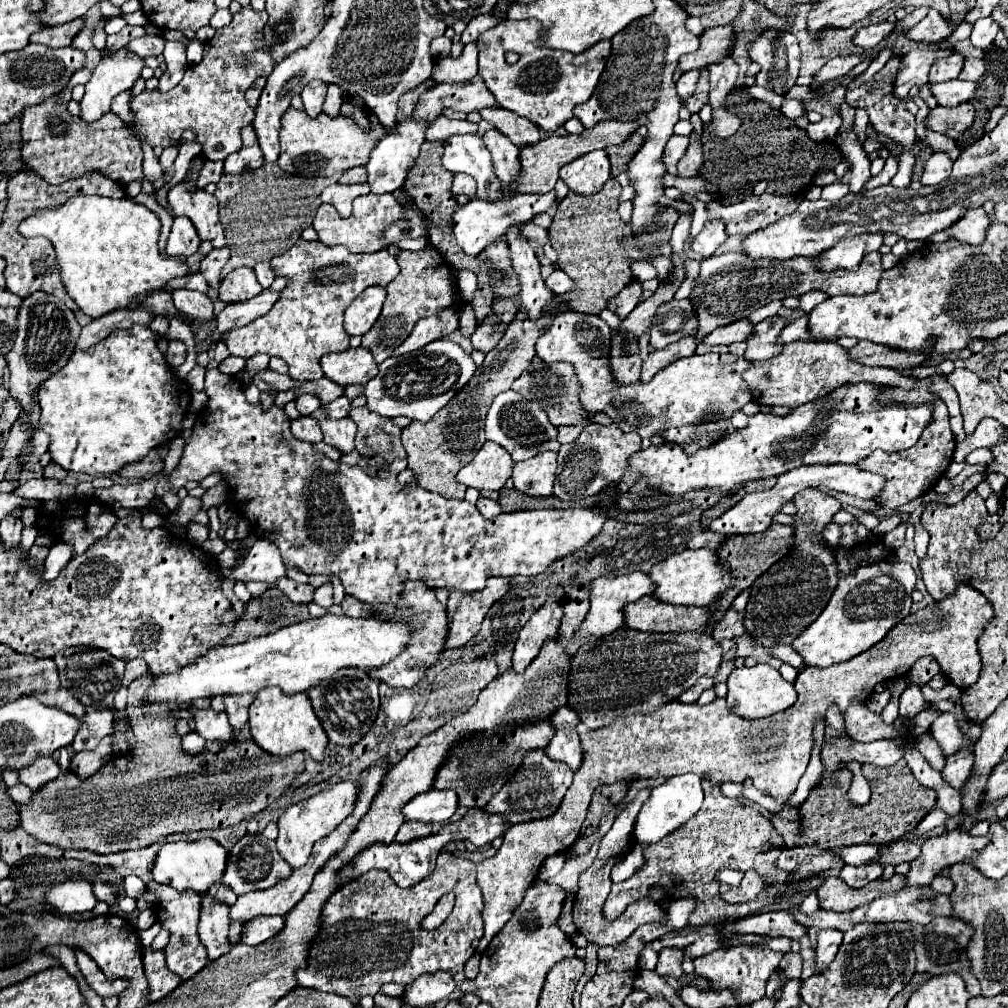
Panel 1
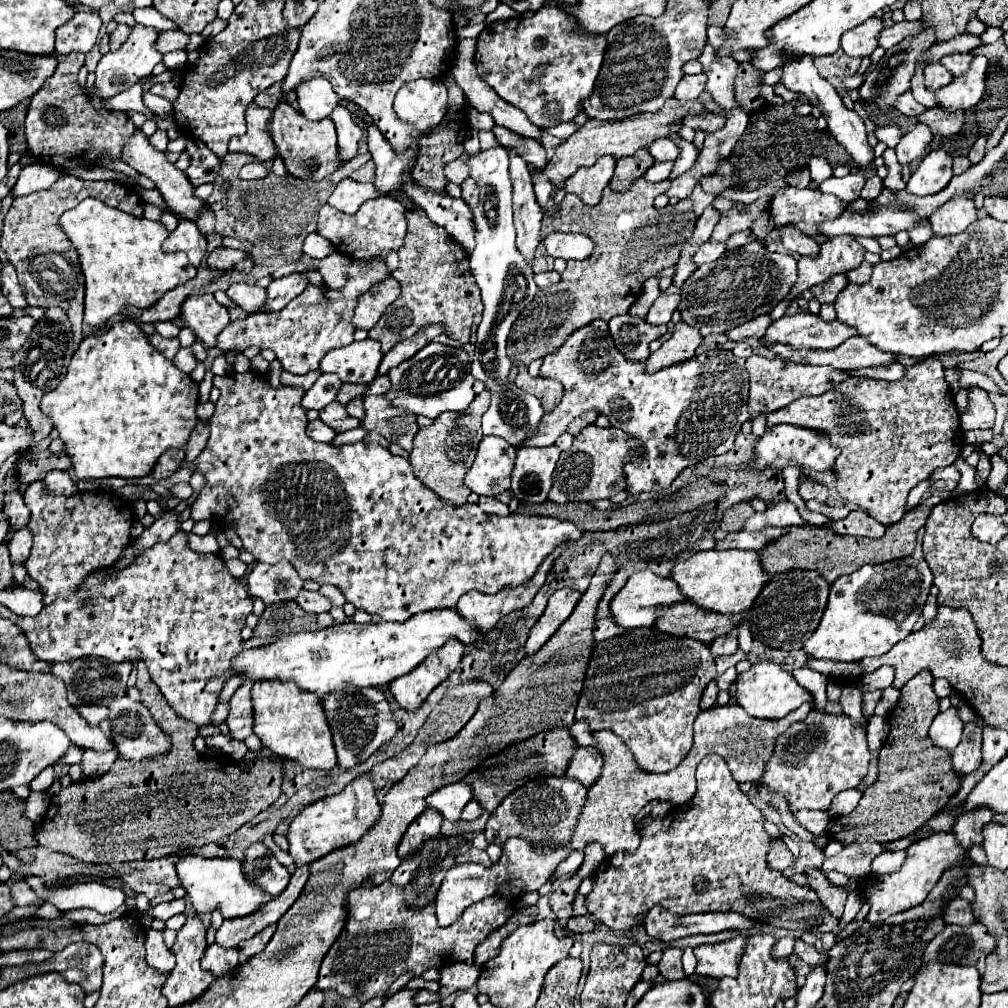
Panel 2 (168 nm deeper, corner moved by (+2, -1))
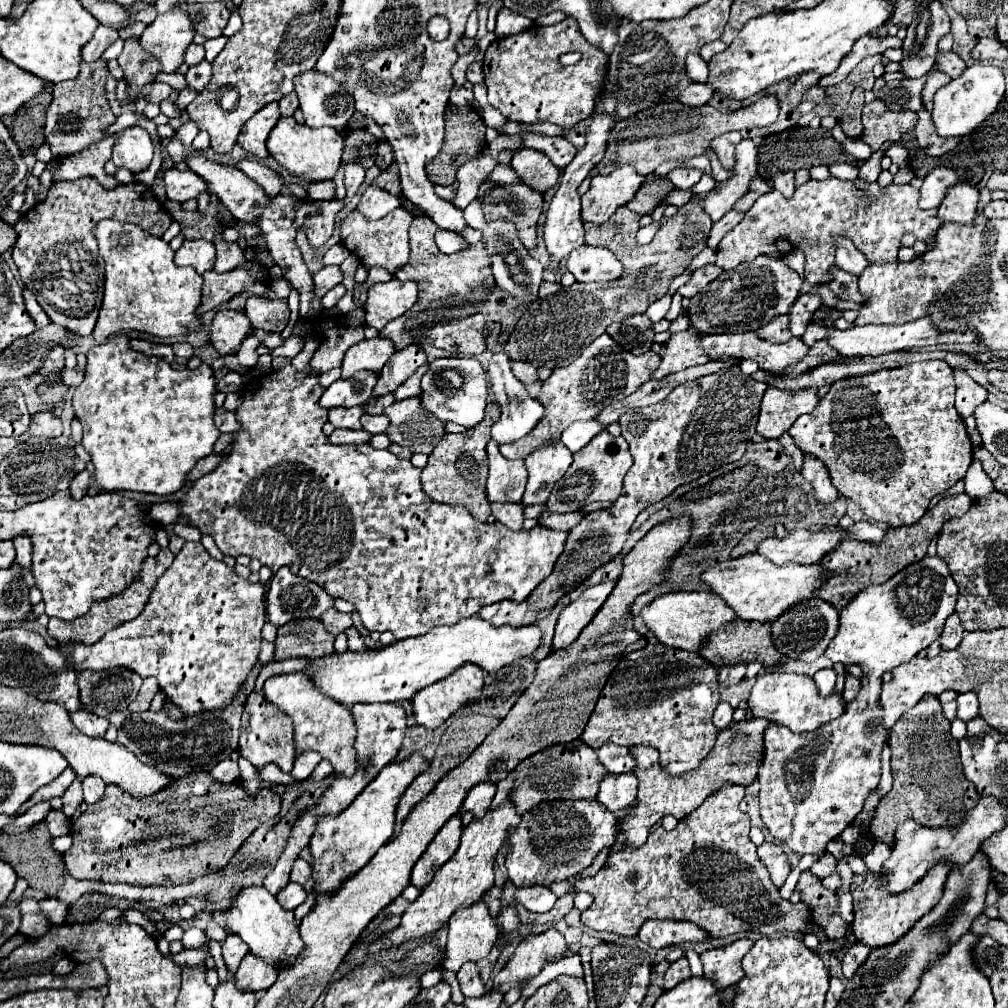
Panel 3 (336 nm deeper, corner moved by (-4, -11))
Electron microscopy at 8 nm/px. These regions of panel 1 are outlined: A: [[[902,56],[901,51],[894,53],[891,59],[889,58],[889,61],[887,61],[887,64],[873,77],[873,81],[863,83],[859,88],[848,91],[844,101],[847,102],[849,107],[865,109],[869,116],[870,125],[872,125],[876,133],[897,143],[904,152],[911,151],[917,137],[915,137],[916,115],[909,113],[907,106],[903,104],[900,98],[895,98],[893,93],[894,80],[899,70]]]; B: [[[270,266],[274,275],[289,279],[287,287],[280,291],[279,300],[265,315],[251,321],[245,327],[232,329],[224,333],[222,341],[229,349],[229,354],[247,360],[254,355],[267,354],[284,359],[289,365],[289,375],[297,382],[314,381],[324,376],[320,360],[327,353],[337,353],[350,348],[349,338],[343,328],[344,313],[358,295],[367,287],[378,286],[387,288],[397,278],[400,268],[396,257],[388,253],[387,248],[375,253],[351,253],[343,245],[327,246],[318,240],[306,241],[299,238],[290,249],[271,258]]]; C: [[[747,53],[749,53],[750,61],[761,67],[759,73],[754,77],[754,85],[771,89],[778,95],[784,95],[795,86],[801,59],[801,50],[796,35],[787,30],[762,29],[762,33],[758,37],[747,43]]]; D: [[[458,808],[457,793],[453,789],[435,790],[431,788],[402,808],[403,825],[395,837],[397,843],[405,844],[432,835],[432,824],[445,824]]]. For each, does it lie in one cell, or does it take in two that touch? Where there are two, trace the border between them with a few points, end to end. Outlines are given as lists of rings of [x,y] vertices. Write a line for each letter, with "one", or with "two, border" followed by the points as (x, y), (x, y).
A: one
B: one
C: one
D: two, border (404, 822), (418, 820), (432, 823)

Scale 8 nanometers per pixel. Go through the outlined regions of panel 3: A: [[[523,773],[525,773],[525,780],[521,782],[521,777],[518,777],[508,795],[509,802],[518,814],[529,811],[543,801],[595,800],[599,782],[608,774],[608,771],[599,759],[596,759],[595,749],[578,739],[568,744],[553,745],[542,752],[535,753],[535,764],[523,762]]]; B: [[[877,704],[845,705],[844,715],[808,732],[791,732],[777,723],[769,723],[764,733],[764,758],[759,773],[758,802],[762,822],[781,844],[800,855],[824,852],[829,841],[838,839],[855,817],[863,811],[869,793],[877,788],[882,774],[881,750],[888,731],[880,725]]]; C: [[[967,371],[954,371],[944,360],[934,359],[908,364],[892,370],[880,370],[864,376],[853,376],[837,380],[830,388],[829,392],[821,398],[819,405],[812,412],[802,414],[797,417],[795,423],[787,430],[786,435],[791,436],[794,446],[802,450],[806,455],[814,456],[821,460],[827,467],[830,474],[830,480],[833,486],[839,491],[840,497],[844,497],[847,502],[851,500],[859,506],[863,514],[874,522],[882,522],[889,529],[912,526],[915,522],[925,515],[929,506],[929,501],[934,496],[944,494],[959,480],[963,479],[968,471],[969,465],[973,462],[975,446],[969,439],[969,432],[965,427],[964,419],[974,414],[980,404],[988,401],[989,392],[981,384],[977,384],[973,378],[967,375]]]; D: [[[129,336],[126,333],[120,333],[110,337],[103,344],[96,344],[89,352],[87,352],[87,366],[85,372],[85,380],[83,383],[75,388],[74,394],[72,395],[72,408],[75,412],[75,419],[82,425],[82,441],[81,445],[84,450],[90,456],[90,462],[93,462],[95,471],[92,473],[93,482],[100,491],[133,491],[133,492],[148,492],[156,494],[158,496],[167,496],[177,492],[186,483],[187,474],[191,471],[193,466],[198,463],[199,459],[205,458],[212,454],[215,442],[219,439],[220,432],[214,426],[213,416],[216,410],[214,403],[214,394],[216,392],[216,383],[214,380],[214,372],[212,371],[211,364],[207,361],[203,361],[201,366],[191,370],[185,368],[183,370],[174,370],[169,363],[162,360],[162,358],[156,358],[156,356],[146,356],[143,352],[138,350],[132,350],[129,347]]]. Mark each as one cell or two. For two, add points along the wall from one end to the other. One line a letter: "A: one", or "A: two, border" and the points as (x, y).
A: one
B: one
C: two, border (954, 371), (955, 409), (963, 419)
D: one

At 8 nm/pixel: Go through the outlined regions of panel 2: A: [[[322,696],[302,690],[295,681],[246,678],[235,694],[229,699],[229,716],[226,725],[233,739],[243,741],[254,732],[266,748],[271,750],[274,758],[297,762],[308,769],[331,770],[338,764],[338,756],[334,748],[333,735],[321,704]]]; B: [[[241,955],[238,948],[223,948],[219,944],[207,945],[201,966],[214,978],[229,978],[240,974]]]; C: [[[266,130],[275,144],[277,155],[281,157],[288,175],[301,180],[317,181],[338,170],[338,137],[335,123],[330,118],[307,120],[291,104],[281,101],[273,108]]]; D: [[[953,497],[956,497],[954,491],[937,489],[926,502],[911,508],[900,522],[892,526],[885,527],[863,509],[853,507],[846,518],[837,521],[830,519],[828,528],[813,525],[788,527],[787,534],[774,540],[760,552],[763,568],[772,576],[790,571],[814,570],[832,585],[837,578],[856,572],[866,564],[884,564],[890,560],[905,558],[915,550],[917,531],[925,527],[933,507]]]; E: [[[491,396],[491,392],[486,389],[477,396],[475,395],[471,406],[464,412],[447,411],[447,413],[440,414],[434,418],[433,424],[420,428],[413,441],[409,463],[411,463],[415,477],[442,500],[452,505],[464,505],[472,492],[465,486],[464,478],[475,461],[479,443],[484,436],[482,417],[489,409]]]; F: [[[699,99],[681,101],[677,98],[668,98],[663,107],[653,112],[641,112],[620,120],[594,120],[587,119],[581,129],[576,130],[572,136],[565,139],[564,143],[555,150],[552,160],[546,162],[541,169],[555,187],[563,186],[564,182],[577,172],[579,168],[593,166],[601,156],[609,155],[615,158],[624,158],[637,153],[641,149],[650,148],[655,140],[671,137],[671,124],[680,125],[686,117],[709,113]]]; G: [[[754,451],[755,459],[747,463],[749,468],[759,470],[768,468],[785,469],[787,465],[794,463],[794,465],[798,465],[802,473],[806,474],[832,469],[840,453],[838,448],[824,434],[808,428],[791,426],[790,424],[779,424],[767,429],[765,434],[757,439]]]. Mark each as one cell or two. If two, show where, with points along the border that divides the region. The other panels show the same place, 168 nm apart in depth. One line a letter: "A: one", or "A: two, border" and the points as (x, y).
A: two, border (254, 681), (250, 689), (253, 708), (252, 729), (254, 731)
B: one
C: one
D: two, border (828, 527), (841, 534), (854, 534), (873, 538), (881, 537), (886, 527)
E: one
F: one
G: one

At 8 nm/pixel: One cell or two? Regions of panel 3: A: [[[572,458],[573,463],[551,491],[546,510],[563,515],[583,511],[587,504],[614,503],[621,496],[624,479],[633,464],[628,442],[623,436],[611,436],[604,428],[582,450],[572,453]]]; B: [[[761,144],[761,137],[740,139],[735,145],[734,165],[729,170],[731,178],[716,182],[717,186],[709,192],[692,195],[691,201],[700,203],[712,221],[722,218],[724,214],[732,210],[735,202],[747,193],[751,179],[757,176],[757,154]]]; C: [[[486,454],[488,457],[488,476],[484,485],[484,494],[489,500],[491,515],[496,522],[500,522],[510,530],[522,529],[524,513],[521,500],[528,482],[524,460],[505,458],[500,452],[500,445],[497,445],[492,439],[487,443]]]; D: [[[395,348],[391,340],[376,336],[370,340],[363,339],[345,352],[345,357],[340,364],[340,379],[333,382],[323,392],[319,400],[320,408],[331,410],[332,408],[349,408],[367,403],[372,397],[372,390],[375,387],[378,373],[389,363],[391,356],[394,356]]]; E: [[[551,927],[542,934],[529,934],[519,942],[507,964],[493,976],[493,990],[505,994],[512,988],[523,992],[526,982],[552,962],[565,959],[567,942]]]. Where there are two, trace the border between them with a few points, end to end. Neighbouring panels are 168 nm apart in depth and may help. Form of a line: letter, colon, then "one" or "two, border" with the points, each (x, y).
A: one
B: one
C: two, border (490, 503), (505, 502), (520, 503)
D: two, border (377, 375), (368, 370), (360, 370), (340, 379)
E: one

